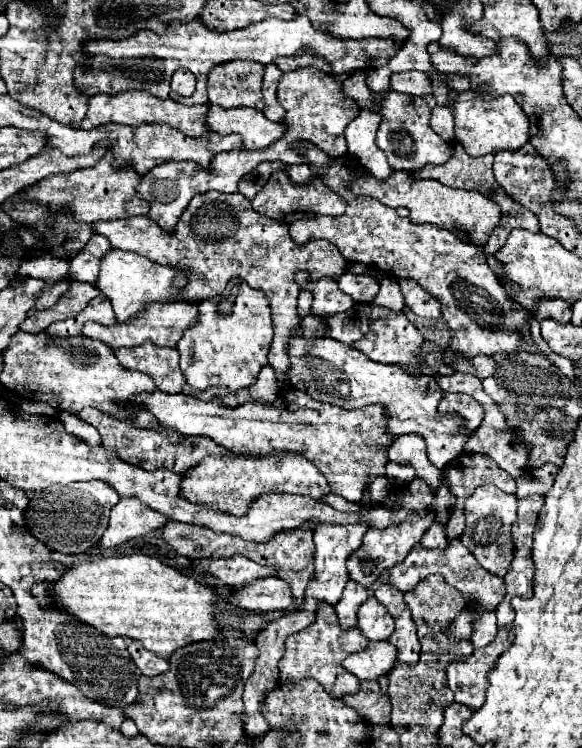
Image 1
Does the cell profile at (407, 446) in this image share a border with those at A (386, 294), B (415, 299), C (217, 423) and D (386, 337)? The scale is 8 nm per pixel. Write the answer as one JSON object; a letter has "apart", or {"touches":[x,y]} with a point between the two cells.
{"A":"apart","B":"apart","C":{"touches":[389,447]},"D":"apart"}

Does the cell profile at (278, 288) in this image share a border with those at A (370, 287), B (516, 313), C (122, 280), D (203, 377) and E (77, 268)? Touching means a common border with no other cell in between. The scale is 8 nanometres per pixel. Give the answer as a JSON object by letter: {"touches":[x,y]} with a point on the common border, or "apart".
{"A":{"touches":[354,273]},"B":{"touches":[329,242]},"C":{"touches":[148,258]},"D":{"touches":[251,288]},"E":{"touches":[105,238]}}

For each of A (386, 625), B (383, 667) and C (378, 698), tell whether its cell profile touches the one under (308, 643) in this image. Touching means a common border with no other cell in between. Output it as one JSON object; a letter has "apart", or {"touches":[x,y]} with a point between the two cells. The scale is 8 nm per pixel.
{"A":{"touches":[363,634]},"B":{"touches":[348,656]},"C":{"touches":[352,692]}}

